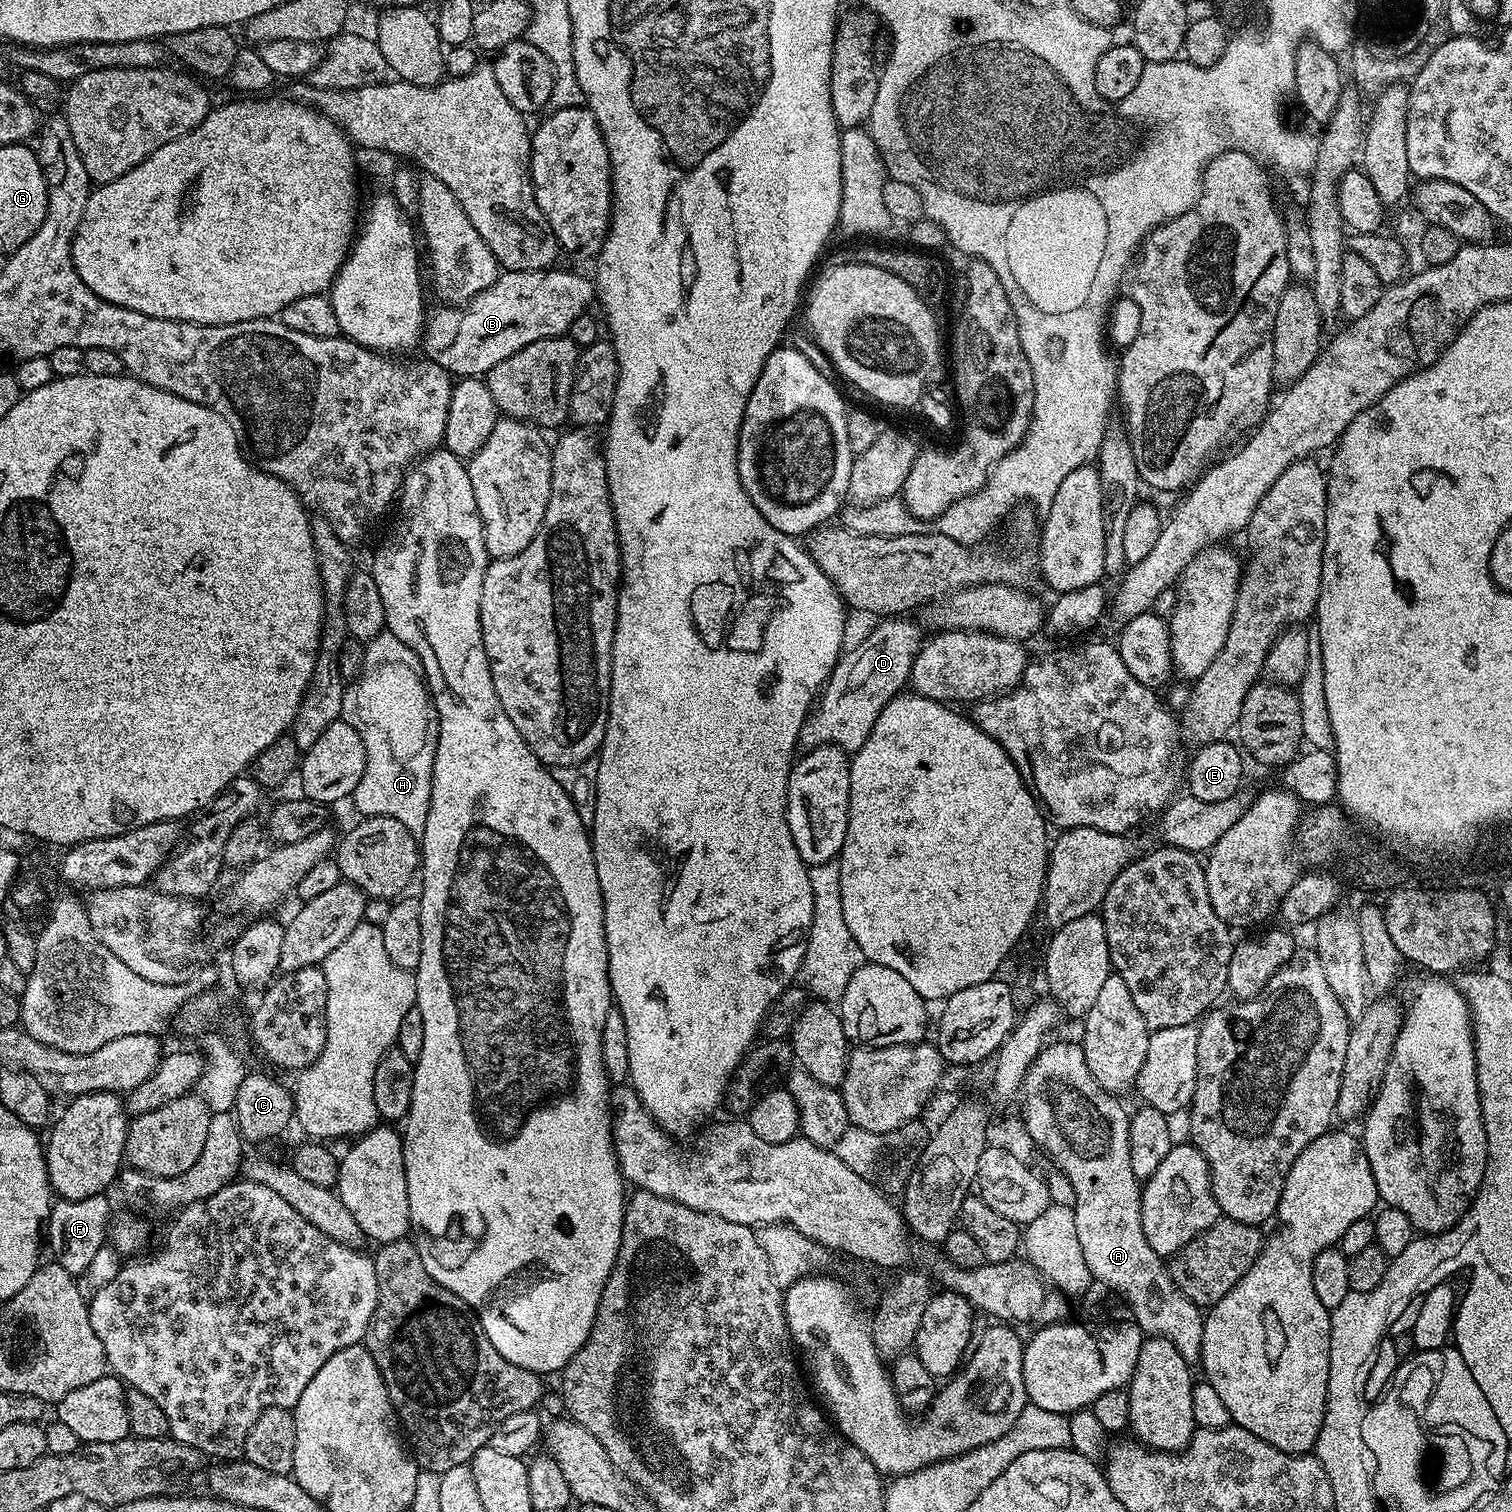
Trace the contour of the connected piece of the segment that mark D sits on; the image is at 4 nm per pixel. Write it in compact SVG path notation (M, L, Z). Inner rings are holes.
M884 618L877 624L880 625L869 634L865 644L852 649L849 647L837 660L834 670L828 676L828 683L819 693L818 703L804 719L804 725L800 731L799 747L801 749L811 750L833 744L849 754L857 752L866 742L866 738L870 738L870 730L874 730L874 722L878 714L882 714L882 710L895 696L905 691L912 674L913 659L920 653L922 647L920 630L916 625L911 624L908 618Z

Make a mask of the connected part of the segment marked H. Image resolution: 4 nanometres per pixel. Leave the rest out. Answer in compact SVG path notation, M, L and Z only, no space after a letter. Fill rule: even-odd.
M387 630L380 635L367 641L364 650L364 664L360 668L358 683L349 683L344 690L342 698L341 717L348 724L352 724L358 730L358 734L362 738L362 746L366 750L366 770L362 770L362 782L358 782L355 792L352 793L351 803L356 803L356 808L361 813L361 817L385 816L386 818L394 818L398 822L402 822L402 826L406 826L406 830L410 830L410 834L419 837L424 832L426 826L426 814L430 814L430 794L432 793L432 771L434 770L434 754L436 753L436 743L440 737L440 723L436 721L436 708L432 704L432 693L428 691L428 685L422 675L420 669L420 660L414 654L414 650L410 646L406 646L406 642L402 642L395 636L393 632Z

